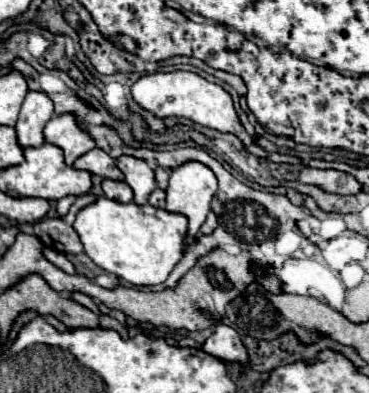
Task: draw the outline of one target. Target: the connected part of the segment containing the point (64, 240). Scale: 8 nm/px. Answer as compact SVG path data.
M84 194L78 196L70 208L70 212L64 218L42 218L40 222L34 224L34 234L42 240L44 246L56 248L58 252L72 252L80 254L82 244L80 236L76 236L76 230L72 228L76 214L86 207L86 204L94 202L96 196Z

